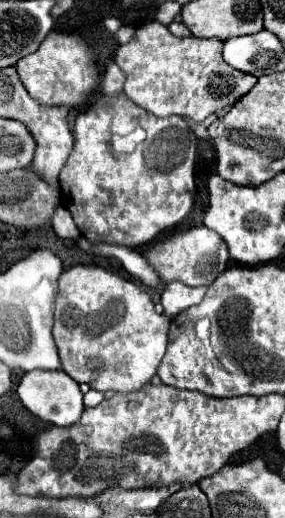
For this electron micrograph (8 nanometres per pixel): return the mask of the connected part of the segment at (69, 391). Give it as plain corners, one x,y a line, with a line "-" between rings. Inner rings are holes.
32,370
26,372
18,384
18,396
22,404
40,420
56,424
56,426
72,426
78,422
84,404
78,382
72,380
64,370

